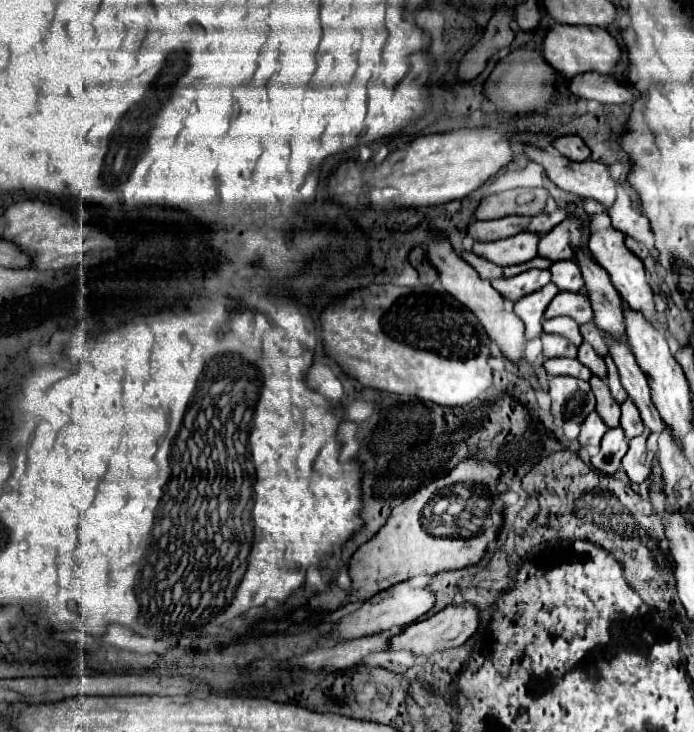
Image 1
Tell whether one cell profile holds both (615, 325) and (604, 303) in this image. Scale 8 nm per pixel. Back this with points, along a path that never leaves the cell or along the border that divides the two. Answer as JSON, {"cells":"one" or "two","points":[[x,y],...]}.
{"cells":"one","points":[[608,314]]}

